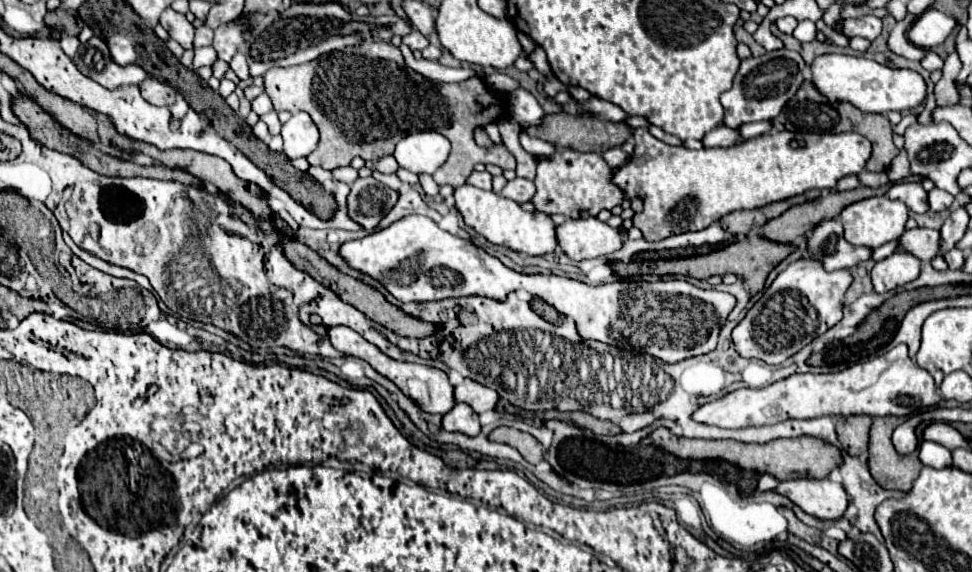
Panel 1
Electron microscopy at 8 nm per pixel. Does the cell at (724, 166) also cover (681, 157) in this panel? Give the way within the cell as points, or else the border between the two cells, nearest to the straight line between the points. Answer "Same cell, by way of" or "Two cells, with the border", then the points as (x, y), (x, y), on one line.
Same cell, by way of (703, 166)

